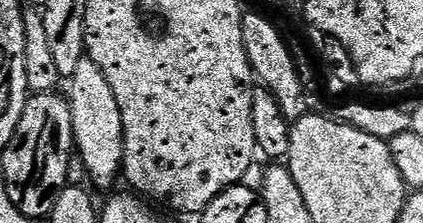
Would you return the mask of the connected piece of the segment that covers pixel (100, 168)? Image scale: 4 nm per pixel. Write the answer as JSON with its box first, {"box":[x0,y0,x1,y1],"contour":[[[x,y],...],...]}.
{"box":[69,56,123,186],"contour":[[[86,56],[81,60],[79,70],[73,72],[69,86],[77,158],[83,161],[88,176],[97,185],[111,186],[115,182],[115,177],[120,177],[123,168],[123,125],[121,112],[117,108],[117,96],[113,96],[113,88],[109,88],[109,80],[105,80],[101,68],[97,68],[97,64],[93,64],[93,60]]]}

